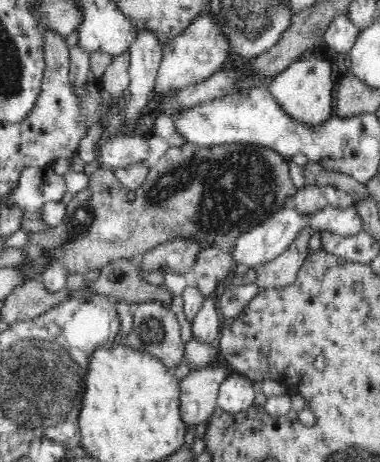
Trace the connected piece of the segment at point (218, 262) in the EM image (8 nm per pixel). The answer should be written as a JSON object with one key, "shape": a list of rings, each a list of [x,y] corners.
{"shape":[[[213,247],[202,248],[193,265],[198,290],[208,298],[218,287],[218,283],[228,277],[232,269],[234,263],[230,252]]]}

